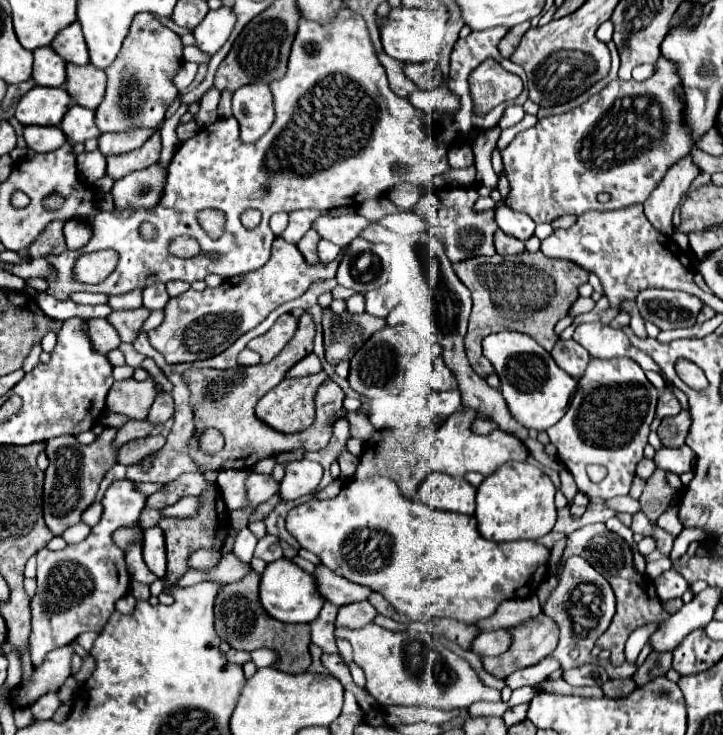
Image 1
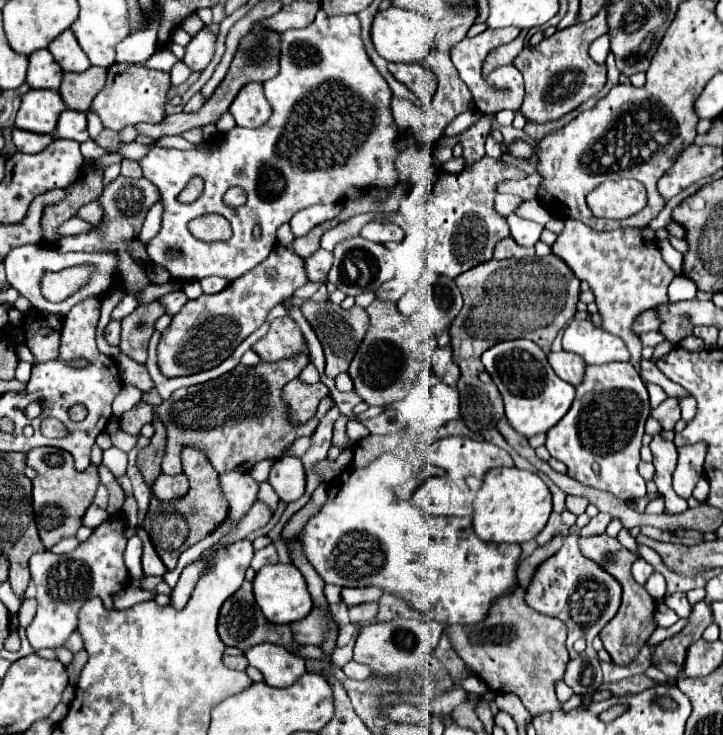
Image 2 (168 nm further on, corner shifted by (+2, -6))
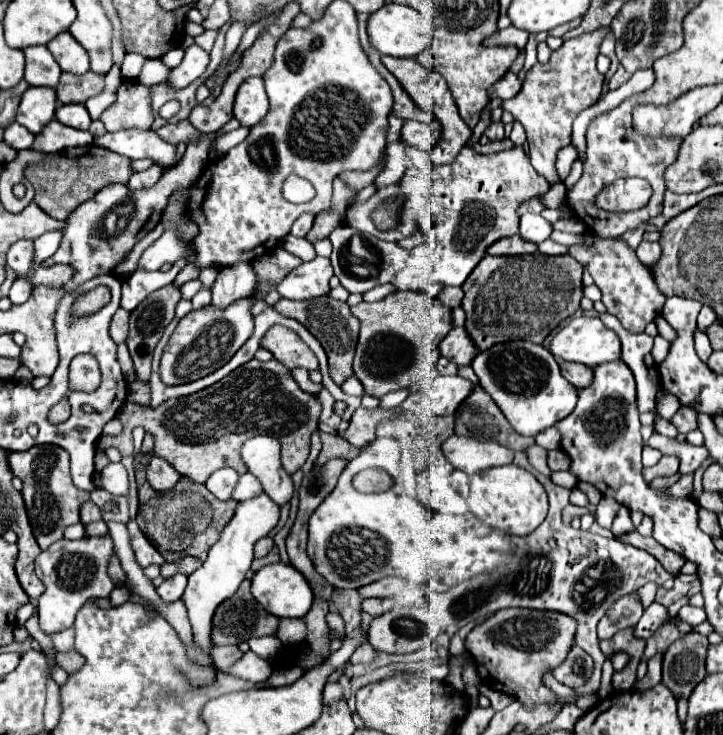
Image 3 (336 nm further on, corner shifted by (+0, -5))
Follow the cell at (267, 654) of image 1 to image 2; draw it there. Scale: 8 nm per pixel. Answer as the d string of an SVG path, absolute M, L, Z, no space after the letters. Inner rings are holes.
M270 643L252 647L246 653L246 659L264 675L264 681L270 687L290 687L306 673L302 657L296 657Z

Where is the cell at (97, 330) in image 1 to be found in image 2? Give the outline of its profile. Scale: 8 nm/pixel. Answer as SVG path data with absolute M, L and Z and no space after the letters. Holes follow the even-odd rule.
M110 321L108 327L104 329L104 339L108 345L118 345L120 343L120 321Z

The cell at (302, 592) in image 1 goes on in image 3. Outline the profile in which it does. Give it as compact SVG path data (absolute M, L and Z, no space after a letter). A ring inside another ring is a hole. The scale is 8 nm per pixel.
M268 564L252 578L252 594L278 618L304 618L312 608L314 594L302 572L290 564Z

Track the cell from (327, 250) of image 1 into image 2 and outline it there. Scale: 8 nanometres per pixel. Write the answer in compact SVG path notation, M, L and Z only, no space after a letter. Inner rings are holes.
M318 249L314 255L304 259L308 279L310 281L322 281L328 275L330 267L332 267L332 259L334 259L334 255L324 251L324 249Z

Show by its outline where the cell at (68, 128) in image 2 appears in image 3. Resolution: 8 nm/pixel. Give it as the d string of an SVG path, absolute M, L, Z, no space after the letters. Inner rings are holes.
M60 104L56 108L56 120L78 130L88 130L90 126L90 114L84 104L68 104L68 106Z

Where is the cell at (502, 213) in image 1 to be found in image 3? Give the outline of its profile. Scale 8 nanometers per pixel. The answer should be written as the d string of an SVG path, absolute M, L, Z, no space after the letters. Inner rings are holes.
M522 214L520 218L520 236L528 242L542 244L552 234L552 224L546 222L540 214Z

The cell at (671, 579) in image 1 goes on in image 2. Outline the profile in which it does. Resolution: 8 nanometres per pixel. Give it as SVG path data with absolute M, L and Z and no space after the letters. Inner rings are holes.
M672 593L672 595L666 595L662 599L670 609L674 609L682 619L686 619L690 615L690 605L688 605L688 599L686 599L686 593Z

